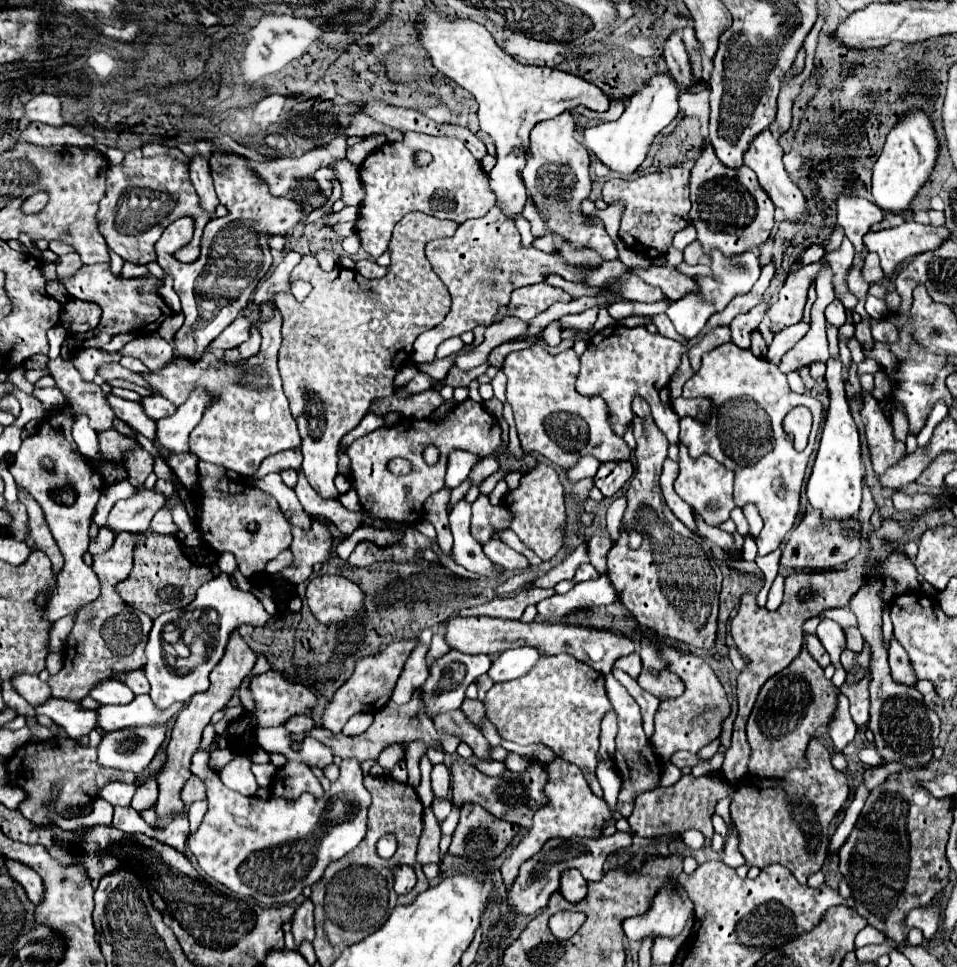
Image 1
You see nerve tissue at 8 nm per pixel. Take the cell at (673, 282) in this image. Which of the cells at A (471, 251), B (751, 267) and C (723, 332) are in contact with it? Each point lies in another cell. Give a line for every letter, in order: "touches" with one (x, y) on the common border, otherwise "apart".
A: touches (649, 283)
B: touches (690, 293)
C: apart

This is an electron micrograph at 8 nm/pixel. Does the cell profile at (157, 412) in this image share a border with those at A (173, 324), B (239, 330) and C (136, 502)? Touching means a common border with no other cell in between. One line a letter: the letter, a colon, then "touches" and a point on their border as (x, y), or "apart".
A: apart
B: apart
C: apart

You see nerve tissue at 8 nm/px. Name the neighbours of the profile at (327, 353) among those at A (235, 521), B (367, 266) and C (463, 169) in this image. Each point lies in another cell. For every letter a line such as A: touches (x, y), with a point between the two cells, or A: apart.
A: apart
B: touches (370, 279)
C: touches (403, 217)

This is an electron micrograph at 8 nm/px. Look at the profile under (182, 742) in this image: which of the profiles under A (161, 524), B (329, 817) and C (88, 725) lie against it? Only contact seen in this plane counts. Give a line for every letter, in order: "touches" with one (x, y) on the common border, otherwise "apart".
A: apart
B: touches (190, 761)
C: apart

